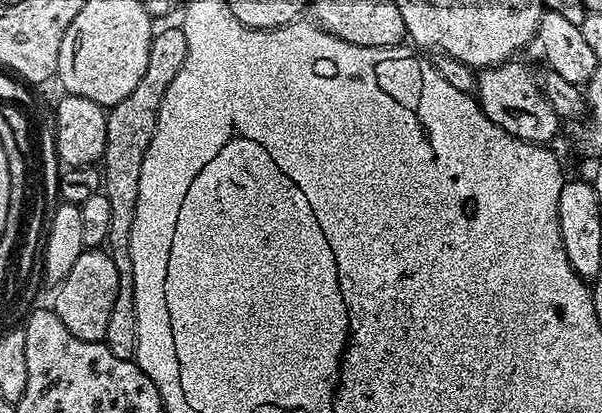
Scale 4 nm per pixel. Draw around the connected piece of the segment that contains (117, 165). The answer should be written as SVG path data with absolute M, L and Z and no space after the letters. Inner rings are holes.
M182 27L163 28L160 32L158 29L149 42L149 62L145 66L145 74L141 74L141 82L137 82L137 87L129 93L129 98L121 98L121 102L114 104L107 112L105 150L101 161L101 191L109 198L110 221L107 244L113 258L113 266L117 266L119 289L117 302L113 302L113 310L109 314L109 330L105 343L109 350L113 350L113 354L117 354L117 358L126 360L134 360L137 350L131 231L133 230L133 214L137 210L141 162L145 158L145 150L149 150L149 142L153 142L153 130L157 126L161 98L165 98L165 90L169 90L173 78L177 78L177 73L185 62L188 47L189 42L185 42Z

